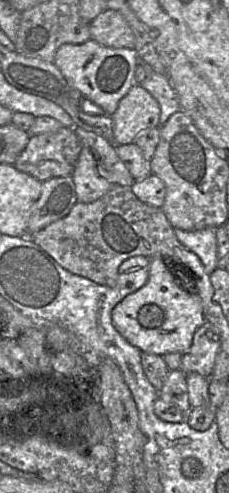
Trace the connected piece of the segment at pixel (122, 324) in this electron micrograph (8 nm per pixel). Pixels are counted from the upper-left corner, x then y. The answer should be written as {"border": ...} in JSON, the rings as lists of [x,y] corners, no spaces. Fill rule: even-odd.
{"border":[[[149,257],[149,259],[150,259],[150,262],[149,262],[149,277],[148,277],[148,280],[147,280],[147,282],[146,282],[146,284],[145,284],[145,285],[144,285],[144,286],[143,286],[143,287],[141,287],[141,288],[140,288],[140,289],[139,289],[139,290],[137,290],[137,291],[136,291],[136,292],[134,292],[134,293],[132,293],[132,294],[129,294],[129,295],[128,295],[128,296],[126,296],[126,297],[125,297],[125,298],[124,298],[124,299],[123,299],[123,300],[122,300],[122,301],[121,301],[121,302],[119,302],[119,303],[118,303],[118,304],[117,304],[117,305],[116,305],[116,306],[115,306],[115,307],[114,307],[114,309],[113,309],[113,310],[112,310],[112,323],[113,323],[113,326],[114,326],[114,327],[115,327],[115,329],[116,329],[116,330],[117,330],[117,331],[118,331],[118,332],[119,332],[119,333],[120,333],[120,334],[121,334],[121,336],[122,336],[122,337],[124,337],[124,338],[125,338],[125,339],[126,339],[126,340],[127,340],[127,341],[128,341],[128,342],[129,342],[129,343],[130,343],[130,344],[131,344],[131,345],[133,345],[133,346],[134,346],[134,347],[137,347],[137,348],[139,348],[139,349],[140,349],[140,350],[141,350],[141,351],[142,351],[142,352],[143,352],[143,353],[152,353],[152,354],[157,354],[157,355],[161,355],[161,356],[163,356],[163,355],[165,355],[165,354],[167,354],[167,353],[180,353],[180,354],[182,354],[182,355],[183,355],[183,354],[185,354],[185,353],[186,353],[186,352],[188,352],[188,351],[189,351],[189,349],[190,349],[190,347],[191,347],[191,345],[192,345],[192,342],[193,342],[193,336],[194,336],[194,333],[195,333],[195,332],[196,332],[196,330],[197,330],[197,329],[198,329],[198,328],[199,328],[199,327],[200,327],[200,326],[201,326],[201,325],[203,325],[203,324],[204,324],[204,322],[205,322],[205,321],[204,321],[204,313],[203,313],[203,306],[202,306],[202,301],[201,301],[201,298],[200,298],[200,296],[199,296],[199,295],[198,295],[198,294],[197,294],[197,293],[196,293],[196,288],[188,288],[188,287],[186,287],[186,286],[185,286],[185,285],[184,285],[184,287],[185,287],[185,288],[187,288],[187,289],[189,289],[189,292],[186,292],[186,291],[184,291],[184,290],[183,290],[183,289],[182,289],[182,288],[181,288],[181,287],[180,287],[180,286],[179,286],[179,285],[178,285],[178,284],[177,284],[177,282],[176,282],[176,280],[175,280],[175,279],[174,279],[174,276],[173,276],[173,275],[172,275],[172,273],[171,273],[171,271],[170,271],[170,268],[169,268],[169,265],[168,265],[168,261],[167,261],[167,260],[165,260],[165,259],[164,259],[164,258],[163,258],[163,257]]]}

